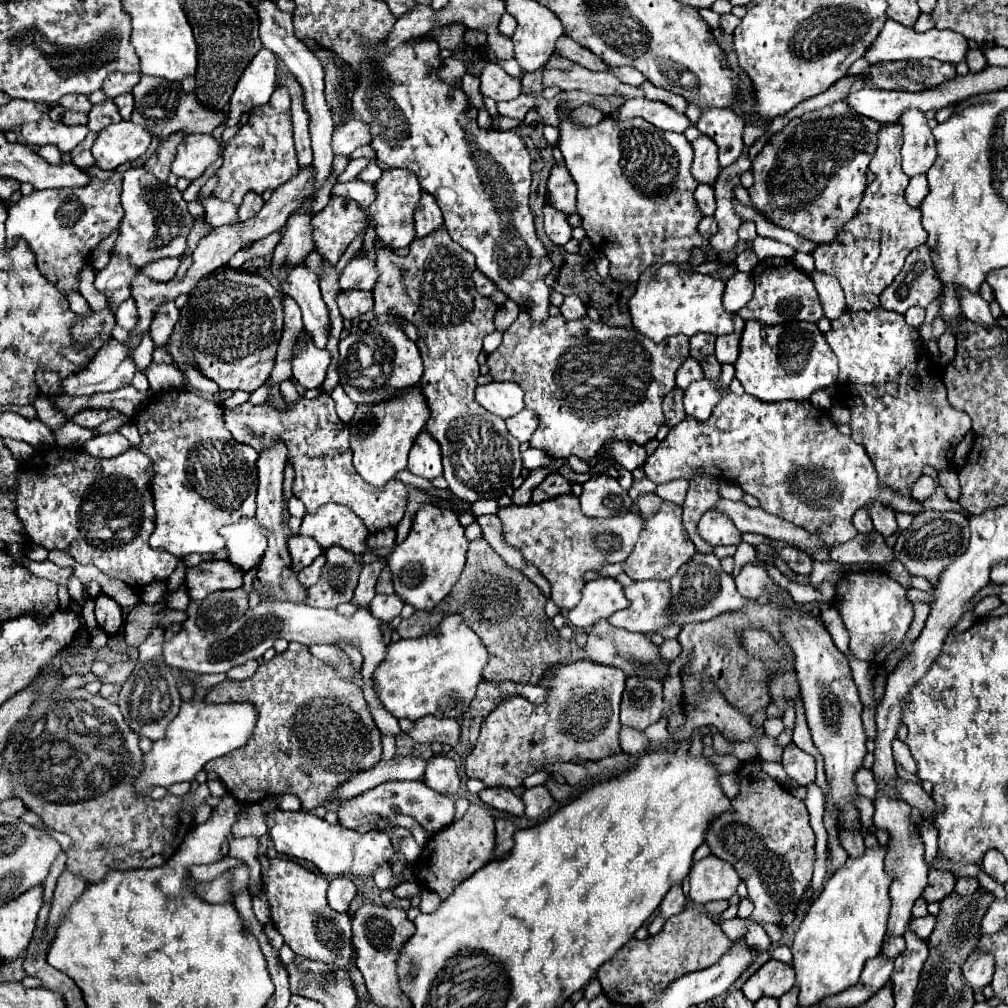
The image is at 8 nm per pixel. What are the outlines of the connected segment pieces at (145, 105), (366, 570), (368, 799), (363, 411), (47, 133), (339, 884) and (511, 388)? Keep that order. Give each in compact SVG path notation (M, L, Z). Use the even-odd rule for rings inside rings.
M141 76L141 82L135 86L133 96L135 110L131 120L155 132L161 140L179 130L183 130L185 134L209 134L225 122L223 110L211 110L209 106L203 106L193 94L185 94L179 82L165 82L163 78Z
M375 560L371 564L365 564L363 570L361 570L361 576L359 576L359 584L355 588L355 596L353 596L353 604L355 606L369 606L369 602L373 600L375 596L375 582L377 582L377 576L379 572L383 570L385 562L383 560Z
M415 780L415 782L385 782L375 786L373 790L367 790L355 798L345 800L345 804L339 806L337 816L339 822L351 830L357 830L359 826L365 824L363 816L365 814L379 814L383 818L391 816L391 814L405 814L405 816L413 816L425 830L429 832L439 832L443 828L447 828L453 822L455 816L455 804L453 798L445 796L445 794L437 794L435 790L429 790L425 786L425 782Z
M409 390L409 394L397 394L381 406L359 406L353 418L351 450L353 466L361 478L373 486L385 486L397 472L407 468L407 454L429 420L429 408L421 390Z
M43 118L41 122L31 122L29 126L21 128L21 136L29 146L57 146L63 154L71 152L79 142L87 136L85 126L61 126L51 122L51 118Z
M333 878L329 882L329 890L327 890L327 902L335 912L347 912L351 900L355 898L357 888L353 884L351 878Z
M487 382L477 386L475 400L505 420L523 410L523 390L515 382Z

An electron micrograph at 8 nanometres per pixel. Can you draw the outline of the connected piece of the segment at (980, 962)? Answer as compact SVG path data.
M981 954L981 956L969 956L963 964L963 978L973 990L981 990L987 984L991 984L993 976L993 956Z

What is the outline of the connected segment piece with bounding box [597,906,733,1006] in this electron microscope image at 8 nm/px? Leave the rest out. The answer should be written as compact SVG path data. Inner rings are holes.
M689 906L681 914L671 916L663 930L645 940L631 940L623 946L609 962L605 962L597 980L603 986L603 994L619 1006L641 1006L653 1002L661 996L661 992L683 974L709 968L715 964L733 942L725 936L719 922L707 916L703 910Z

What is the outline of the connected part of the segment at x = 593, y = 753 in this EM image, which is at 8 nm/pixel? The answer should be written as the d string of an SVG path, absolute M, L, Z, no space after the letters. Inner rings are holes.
M579 660L573 664L559 666L553 670L553 676L549 680L549 698L545 704L535 706L529 700L523 700L519 696L511 696L493 710L483 720L479 740L471 754L465 760L465 772L469 778L481 780L485 786L505 786L505 788L517 788L523 784L525 776L545 770L545 766L553 766L555 762L589 762L589 760L601 760L613 754L619 754L619 702L621 694L625 690L625 672L615 666L603 666L589 660Z

